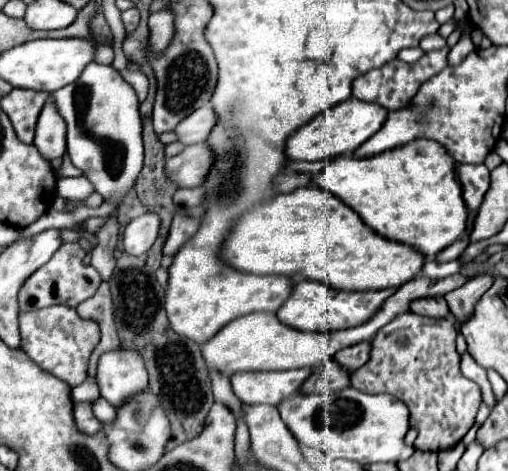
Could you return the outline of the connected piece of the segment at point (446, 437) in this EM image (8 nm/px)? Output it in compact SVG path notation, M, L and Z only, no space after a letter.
M412 312L398 314L370 340L370 360L350 374L354 388L366 394L392 394L408 406L410 428L418 430L416 450L440 452L456 446L472 428L480 408L480 388L460 372L456 334L452 316L438 320Z

